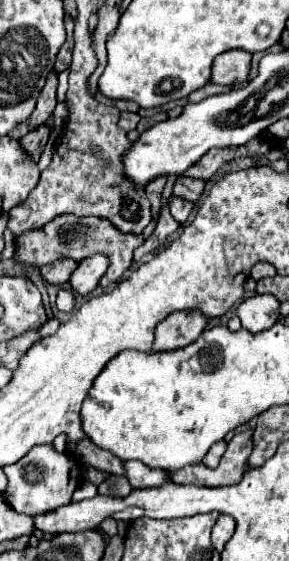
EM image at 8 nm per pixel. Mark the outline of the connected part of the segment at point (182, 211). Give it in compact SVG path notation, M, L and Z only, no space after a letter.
M176 196L170 198L170 204L168 204L168 206L170 206L170 214L172 214L174 220L180 222L180 224L186 222L186 218L190 216L190 212L192 212L192 208L194 208L192 202L188 202L188 200L184 200L184 198L176 198Z

